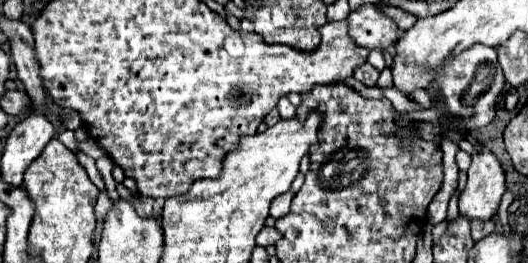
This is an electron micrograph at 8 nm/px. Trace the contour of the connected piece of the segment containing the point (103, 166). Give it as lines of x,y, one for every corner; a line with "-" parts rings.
104,155
96,160
96,167
103,178
107,193
113,204
119,201
120,196
116,191
116,181
112,176
112,170
115,166
113,159
109,155

